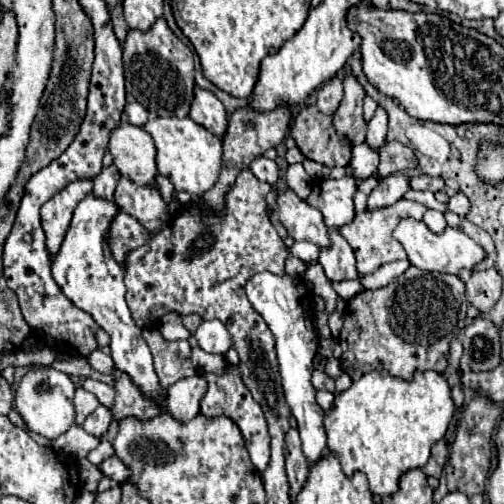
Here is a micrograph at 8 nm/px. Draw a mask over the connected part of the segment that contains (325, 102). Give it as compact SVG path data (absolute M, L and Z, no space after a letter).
M335 76L317 90L317 108L323 114L333 114L341 102L341 98L343 98L343 82L339 76Z

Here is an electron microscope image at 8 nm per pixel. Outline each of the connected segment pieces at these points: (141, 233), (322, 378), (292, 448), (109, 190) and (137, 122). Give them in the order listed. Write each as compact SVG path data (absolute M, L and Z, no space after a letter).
M119 212L119 216L115 216L115 220L111 222L111 254L113 258L123 264L123 256L127 256L127 252L147 244L149 238L145 236L145 228L131 218L125 212Z
M315 370L313 376L311 376L311 382L313 382L315 390L329 390L329 392L335 392L335 382L333 382L323 370Z
M291 428L285 436L285 466L287 466L287 478L289 478L289 494L291 498L297 496L297 492L303 488L305 480L307 480L307 474L309 474L309 464L303 456L303 450L301 450L301 440L299 440L299 432L297 428Z
M109 166L109 168L103 168L103 172L95 178L93 182L93 192L95 196L103 196L105 200L111 200L113 198L113 192L115 192L115 186L119 182L119 170L115 166Z
M129 102L127 106L125 106L125 118L127 118L127 122L129 124L133 124L133 126L143 126L145 122L147 122L147 110L139 104L139 102Z

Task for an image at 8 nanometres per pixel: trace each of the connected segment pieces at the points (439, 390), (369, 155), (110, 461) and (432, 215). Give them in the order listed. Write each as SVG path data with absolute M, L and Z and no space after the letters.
M427 370L415 372L411 380L389 376L387 372L369 372L363 374L353 386L335 396L333 410L325 416L327 430L327 448L335 452L341 460L341 468L347 476L355 470L361 470L369 478L369 488L373 494L391 496L399 488L399 478L411 468L423 468L429 460L431 446L441 440L447 432L447 426L453 418L455 404L451 398L451 388L443 374Z
M365 142L353 148L353 156L351 156L351 166L355 170L357 176L365 176L365 174L373 174L379 166L379 154L373 152Z
M117 456L103 460L101 464L97 464L97 468L99 468L99 472L103 472L103 476L115 480L117 484L123 484L129 478L129 468Z
M427 210L423 216L423 222L433 230L433 232L443 232L447 228L447 222L443 218L443 212L437 210Z

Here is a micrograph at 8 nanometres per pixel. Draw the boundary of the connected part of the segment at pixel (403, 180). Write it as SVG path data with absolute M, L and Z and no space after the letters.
M401 172L381 178L367 198L367 210L379 210L379 208L391 206L397 200L401 200L407 190L409 190L409 176Z

